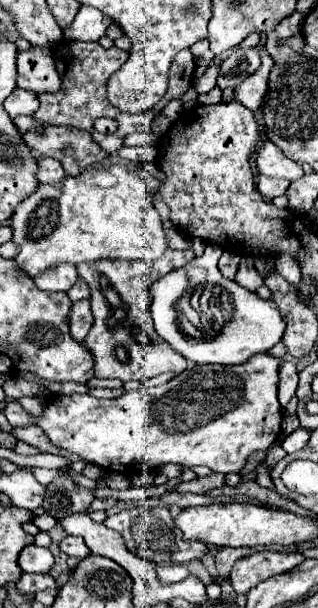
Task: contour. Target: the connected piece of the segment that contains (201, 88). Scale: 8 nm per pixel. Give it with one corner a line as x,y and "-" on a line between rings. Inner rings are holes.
210,66
200,78
196,78
194,82
194,90
198,94
206,94
216,86
216,76
218,76
218,66

